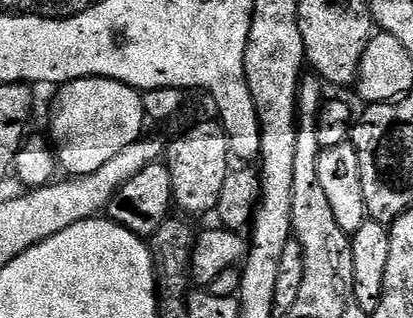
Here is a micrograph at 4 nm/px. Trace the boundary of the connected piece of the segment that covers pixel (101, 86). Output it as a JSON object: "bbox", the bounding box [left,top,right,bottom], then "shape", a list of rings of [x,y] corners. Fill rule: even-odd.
{"bbox":[51,78,147,176],"shape":[[[77,78],[73,82],[64,83],[60,87],[57,99],[53,102],[53,134],[51,145],[57,155],[57,165],[66,175],[76,176],[99,172],[107,160],[119,156],[127,144],[142,137],[141,130],[147,125],[145,109],[141,103],[142,95],[133,87],[116,82],[110,78]]]}

